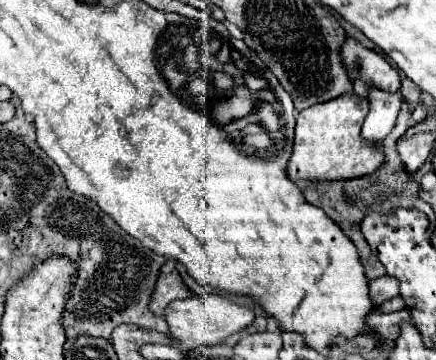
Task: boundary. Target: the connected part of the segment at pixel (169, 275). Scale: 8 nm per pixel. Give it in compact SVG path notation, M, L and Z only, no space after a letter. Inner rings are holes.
M167 261L163 265L163 271L159 275L159 283L157 283L157 289L155 289L155 295L151 299L151 311L155 311L157 315L163 317L167 305L175 299L187 299L191 295L195 295L183 281L181 281L181 275L179 271L175 269L175 261Z

